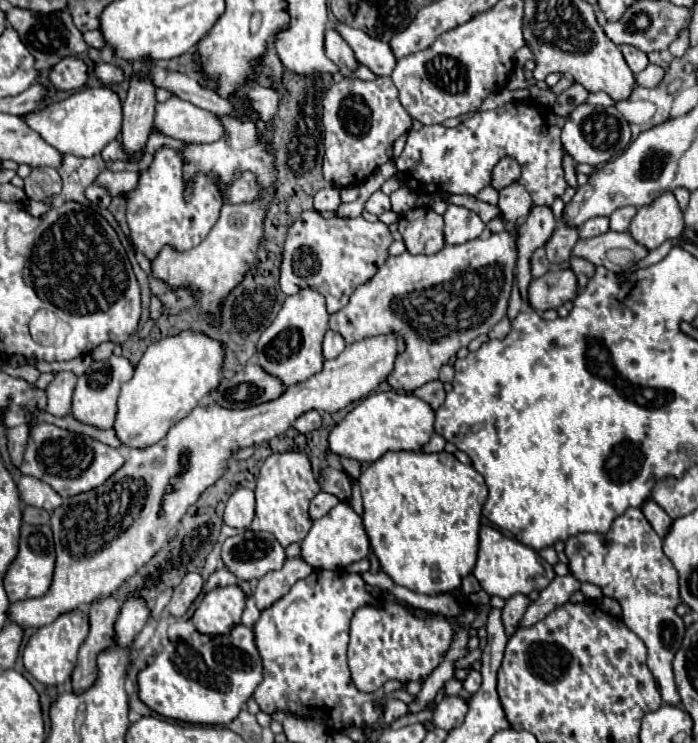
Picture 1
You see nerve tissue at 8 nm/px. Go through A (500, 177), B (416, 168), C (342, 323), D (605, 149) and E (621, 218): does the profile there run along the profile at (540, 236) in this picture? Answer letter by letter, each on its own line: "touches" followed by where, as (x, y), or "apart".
A: apart
B: touches (541, 205)
C: touches (516, 250)
D: apart
E: apart

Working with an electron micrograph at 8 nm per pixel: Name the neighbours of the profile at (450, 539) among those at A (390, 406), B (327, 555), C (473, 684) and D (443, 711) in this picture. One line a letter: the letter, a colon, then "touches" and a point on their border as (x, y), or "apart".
A: touches (395, 450)
B: touches (366, 533)
C: apart
D: apart

